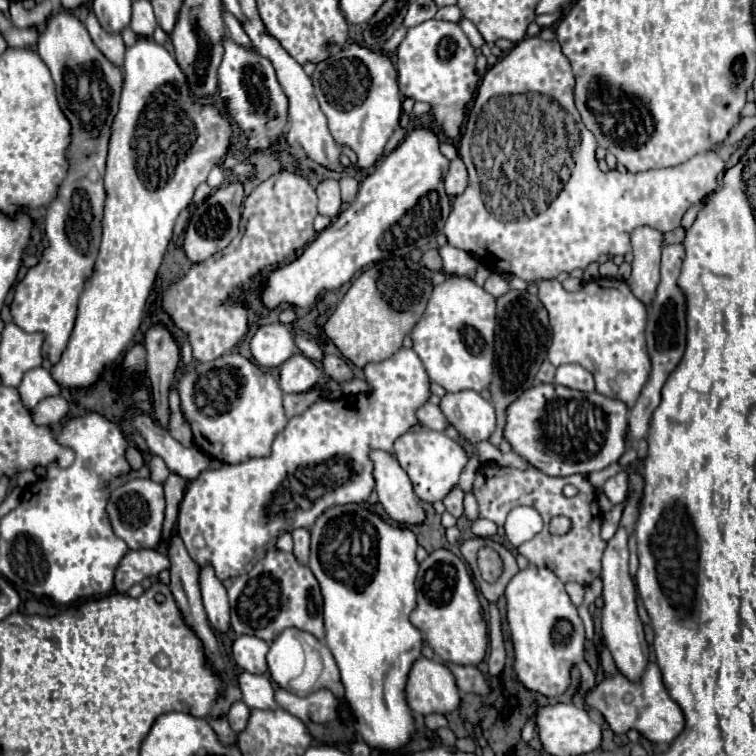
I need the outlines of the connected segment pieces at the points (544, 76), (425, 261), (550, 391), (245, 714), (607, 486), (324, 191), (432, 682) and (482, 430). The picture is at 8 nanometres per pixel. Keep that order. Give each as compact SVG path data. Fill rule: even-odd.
M540 37L522 39L480 81L458 147L470 181L466 191L452 201L452 211L444 225L448 243L468 251L492 271L510 273L528 283L554 279L562 271L586 269L600 255L626 255L630 251L630 233L636 227L648 225L664 233L678 229L688 207L718 189L718 177L726 171L726 163L714 151L668 169L636 175L620 171L602 173L594 151L596 137L580 121L574 105L574 75L558 41L544 41Z
M430 249L422 255L420 263L430 269L430 271L440 271L442 269L442 261L440 261L440 255L438 255L438 249Z
M538 383L510 405L504 437L522 459L546 475L588 475L618 463L628 449L628 407L598 391L584 393Z
M238 701L230 707L230 713L228 713L228 723L232 727L234 733L240 733L246 729L246 723L250 719L250 707L244 703L244 701Z
M620 471L620 473L616 473L614 477L610 477L604 483L604 493L608 495L608 499L614 505L618 505L618 503L622 503L626 499L626 495L628 495L628 481L630 481L628 471Z
M326 179L318 185L318 213L328 215L330 219L338 217L342 209L342 199L340 199L340 187L336 179Z
M420 657L408 675L406 697L420 715L448 715L460 705L460 691L452 671L434 659Z
M476 391L446 393L440 405L450 425L454 425L472 445L490 439L496 431L494 407Z

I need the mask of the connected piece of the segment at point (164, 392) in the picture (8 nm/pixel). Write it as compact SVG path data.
M154 325L146 333L146 373L152 387L152 401L160 425L168 421L168 391L174 371L180 363L180 349L162 325Z

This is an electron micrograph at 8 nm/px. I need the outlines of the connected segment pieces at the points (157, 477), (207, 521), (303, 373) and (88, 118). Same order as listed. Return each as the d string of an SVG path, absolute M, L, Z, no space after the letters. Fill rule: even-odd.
M152 455L152 459L150 459L148 465L150 465L150 479L152 479L152 481L164 483L166 477L170 475L170 469L166 467L166 463L164 463L160 457L156 457L156 455Z
M402 347L386 361L366 365L364 375L370 387L366 393L314 403L302 415L292 417L286 429L278 433L270 457L248 459L246 463L238 465L222 465L216 471L206 469L198 475L198 479L188 483L180 503L176 529L188 549L188 555L198 565L212 563L222 581L226 577L238 577L248 573L254 563L262 559L262 553L276 545L278 535L298 527L312 527L316 519L332 505L364 503L370 499L370 493L376 487L370 453L382 449L394 455L394 441L410 431L410 427L420 425L416 411L428 403L432 391L430 377L414 349Z
M302 353L292 355L280 365L280 389L284 393L308 393L328 383L330 377Z
M60 11L48 19L46 31L38 37L37 52L40 59L46 63L50 69L50 75L56 85L56 99L70 121L72 127L72 141L66 151L66 161L68 161L68 177L64 183L58 187L56 197L48 205L46 213L46 227L44 233L50 241L50 247L44 251L40 263L36 267L30 267L26 277L16 285L14 299L10 305L14 323L26 331L26 333L44 333L46 335L46 355L56 365L60 361L60 355L64 353L70 333L74 329L74 319L76 319L76 305L78 297L84 287L84 279L90 275L90 269L98 257L98 247L102 239L102 211L106 203L106 187L104 187L104 173L106 173L106 157L108 157L108 145L110 145L110 135L112 135L112 121L118 113L118 103L120 103L120 93L124 85L124 73L120 67L116 67L112 61L104 57L104 53L90 41L90 35L86 33L84 23L74 17L68 11Z

